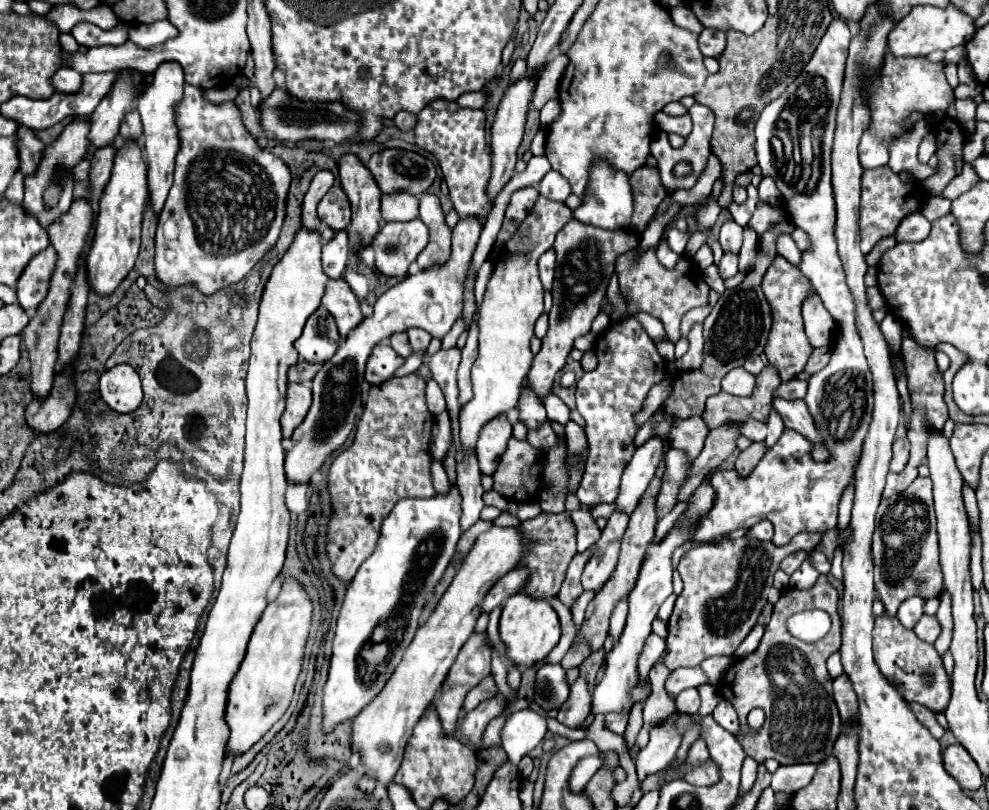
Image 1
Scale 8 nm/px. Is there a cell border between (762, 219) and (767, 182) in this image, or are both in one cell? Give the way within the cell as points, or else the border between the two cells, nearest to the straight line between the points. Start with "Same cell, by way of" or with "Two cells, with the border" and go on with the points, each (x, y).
Two cells, with the border (759, 200), (765, 201), (766, 203), (770, 203), (770, 205), (780, 206)

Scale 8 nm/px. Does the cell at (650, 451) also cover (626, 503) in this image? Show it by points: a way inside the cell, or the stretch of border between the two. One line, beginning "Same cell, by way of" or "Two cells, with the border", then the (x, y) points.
Same cell, by way of (634, 480)

